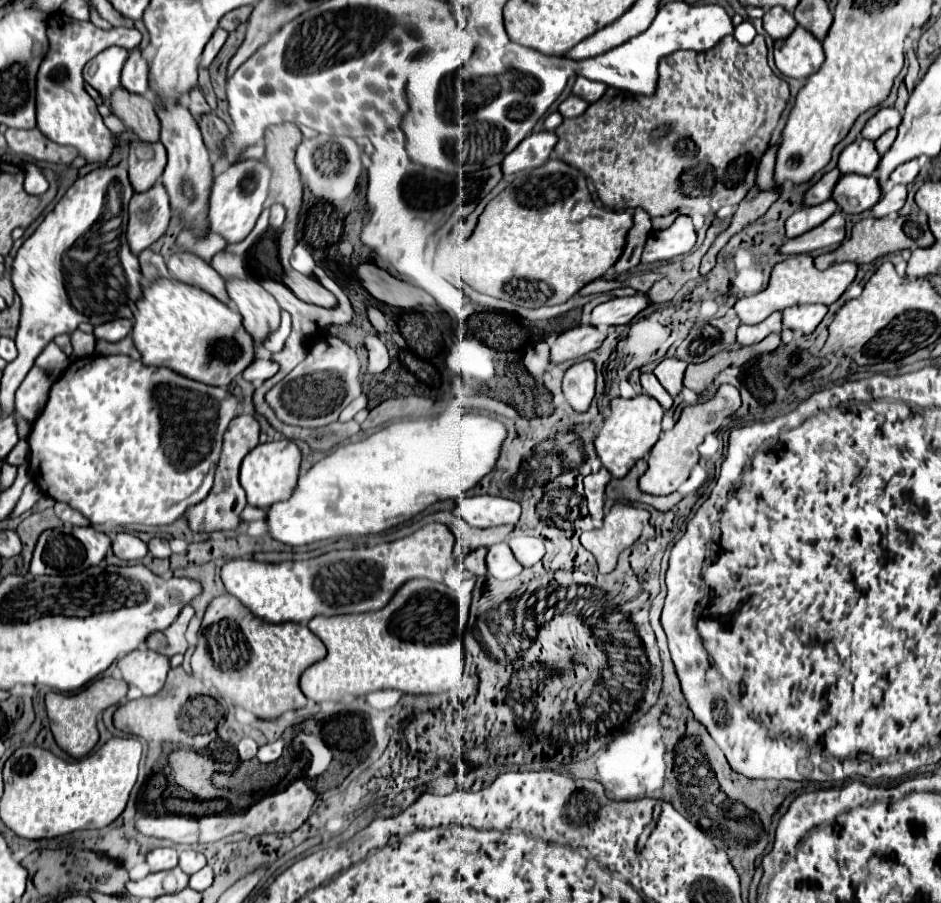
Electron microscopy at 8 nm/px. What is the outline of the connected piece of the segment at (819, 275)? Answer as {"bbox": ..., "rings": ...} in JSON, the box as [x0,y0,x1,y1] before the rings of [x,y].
{"bbox":[734,255,856,325],"rings":[[[792,255],[772,269],[770,283],[764,291],[738,299],[734,305],[734,311],[742,319],[742,323],[752,325],[752,323],[764,321],[774,311],[784,311],[786,307],[792,307],[792,305],[804,305],[804,303],[830,305],[846,291],[846,287],[854,281],[854,277],[856,277],[856,265],[854,263],[834,263],[830,269],[818,271],[814,267],[810,255]]]}

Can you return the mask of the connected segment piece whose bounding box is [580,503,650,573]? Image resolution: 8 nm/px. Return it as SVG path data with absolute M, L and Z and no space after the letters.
M616 503L604 517L600 529L592 529L580 535L580 543L594 555L600 573L612 573L616 569L618 555L636 543L642 529L648 525L650 513L646 509Z

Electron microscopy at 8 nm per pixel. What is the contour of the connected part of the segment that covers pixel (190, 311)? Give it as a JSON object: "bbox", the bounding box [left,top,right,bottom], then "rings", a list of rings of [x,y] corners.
{"bbox":[132,279,256,387],"rings":[[[158,279],[144,287],[144,295],[136,303],[132,339],[144,365],[168,367],[216,387],[226,387],[254,361],[256,353],[238,311],[216,301],[202,289],[182,285],[176,279]]]}

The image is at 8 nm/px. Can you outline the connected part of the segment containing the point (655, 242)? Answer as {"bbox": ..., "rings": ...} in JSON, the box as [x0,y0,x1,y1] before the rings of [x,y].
{"bbox":[640,215,696,263],"rings":[[[678,215],[676,221],[662,231],[650,231],[640,263],[656,263],[656,261],[668,261],[672,257],[678,257],[682,253],[688,253],[696,243],[696,231],[692,225],[692,219],[688,215]]]}

